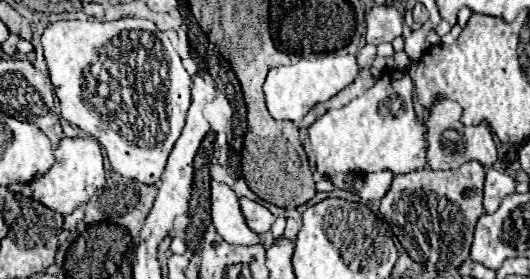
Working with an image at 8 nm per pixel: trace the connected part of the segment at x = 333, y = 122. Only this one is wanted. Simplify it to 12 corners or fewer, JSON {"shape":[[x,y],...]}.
{"shape":[[408,72],[308,128],[316,174],[426,166]]}

